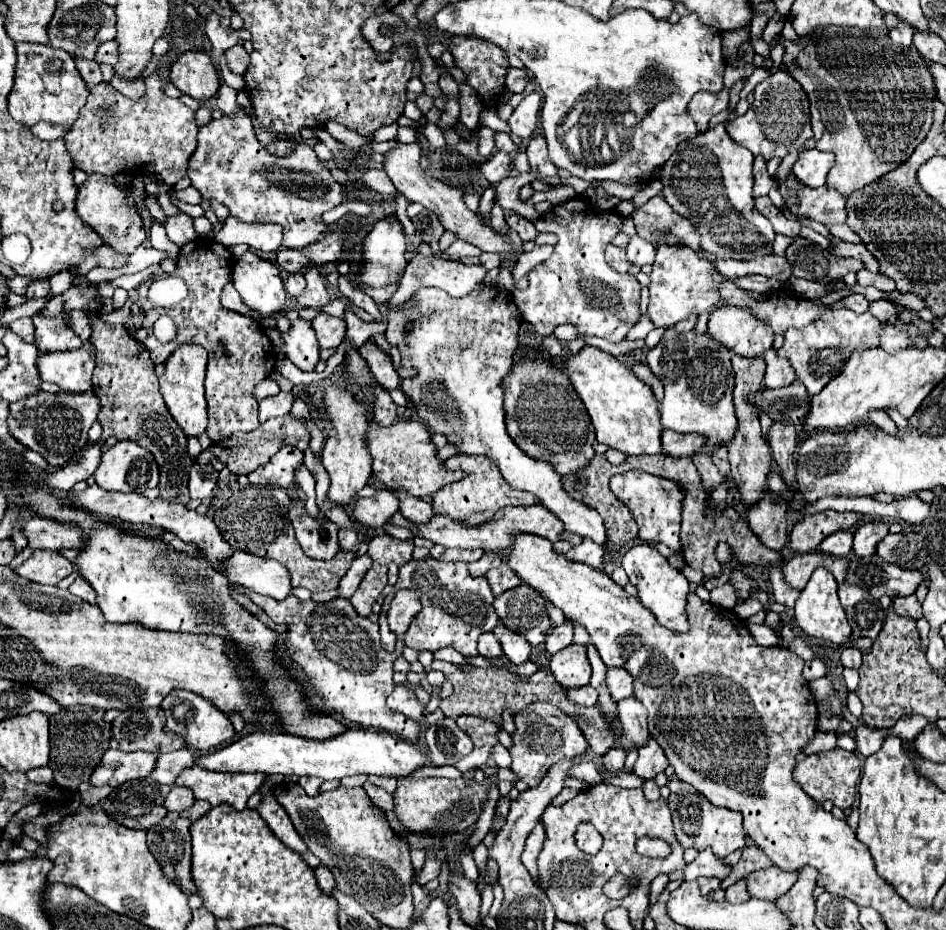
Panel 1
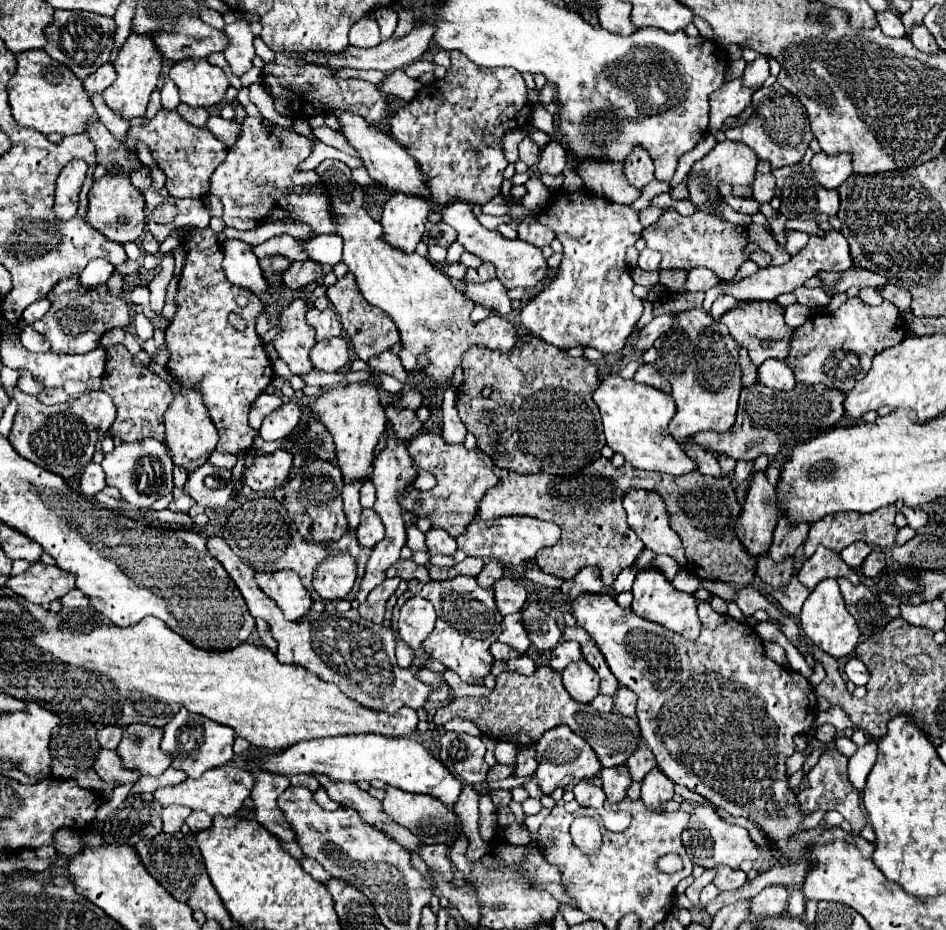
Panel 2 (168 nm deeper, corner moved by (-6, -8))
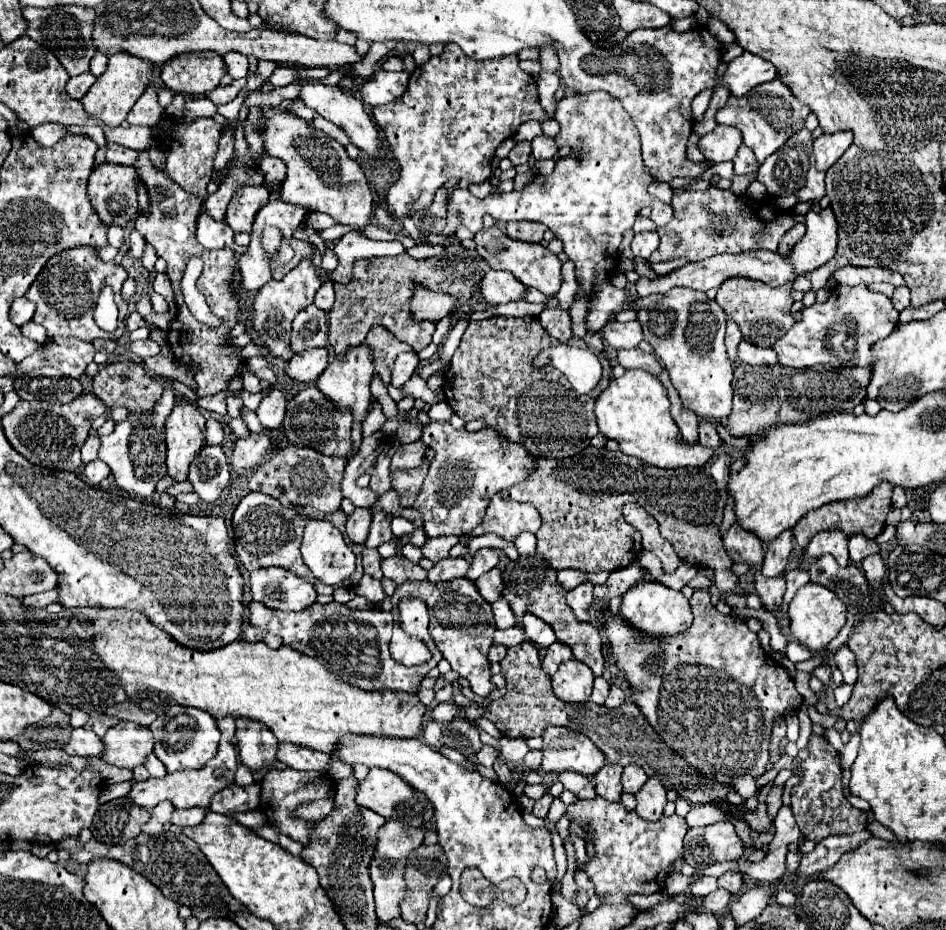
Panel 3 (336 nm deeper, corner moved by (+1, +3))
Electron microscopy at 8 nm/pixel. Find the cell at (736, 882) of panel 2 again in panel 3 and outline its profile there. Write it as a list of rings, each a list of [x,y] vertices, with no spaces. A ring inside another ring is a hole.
[[[726,872],[724,876],[718,878],[718,886],[728,890],[730,894],[740,894],[742,892],[742,884],[744,884],[744,878],[738,872]]]

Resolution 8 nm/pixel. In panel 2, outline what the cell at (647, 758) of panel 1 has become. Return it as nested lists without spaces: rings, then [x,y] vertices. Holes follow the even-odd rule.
[[[655,767],[653,771],[649,771],[649,775],[645,775],[643,779],[643,787],[641,787],[641,799],[645,801],[645,805],[653,811],[659,811],[659,805],[663,801],[673,799],[673,787],[675,783],[659,769]]]

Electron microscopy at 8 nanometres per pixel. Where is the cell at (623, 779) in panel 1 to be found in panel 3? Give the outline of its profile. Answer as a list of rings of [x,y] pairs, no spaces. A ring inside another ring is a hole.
[[[562,772],[558,774],[558,782],[564,784],[566,790],[570,790],[572,794],[576,794],[580,800],[592,800],[596,796],[594,792],[594,786],[592,786],[592,780],[582,776],[582,774],[576,774],[576,772]]]

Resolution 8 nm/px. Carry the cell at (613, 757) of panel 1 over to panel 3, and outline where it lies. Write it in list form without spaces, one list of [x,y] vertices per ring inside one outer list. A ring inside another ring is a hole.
[[[606,764],[592,780],[598,796],[602,796],[602,798],[606,798],[610,802],[620,802],[620,796],[622,796],[620,776],[622,776],[622,766]]]

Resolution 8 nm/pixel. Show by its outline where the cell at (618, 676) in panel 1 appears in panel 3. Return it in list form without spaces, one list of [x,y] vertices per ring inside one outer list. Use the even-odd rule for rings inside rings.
[[[612,686],[612,688],[610,688],[610,694],[608,694],[606,702],[604,702],[604,706],[606,706],[606,708],[618,708],[618,706],[622,706],[624,702],[626,702],[624,690],[618,688],[618,686]]]

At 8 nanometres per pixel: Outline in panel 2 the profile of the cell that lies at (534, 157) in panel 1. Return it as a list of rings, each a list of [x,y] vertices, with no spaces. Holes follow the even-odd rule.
[[[549,141],[543,149],[541,149],[541,159],[537,163],[537,173],[539,175],[561,175],[567,167],[567,159],[565,159],[565,149],[559,141]]]

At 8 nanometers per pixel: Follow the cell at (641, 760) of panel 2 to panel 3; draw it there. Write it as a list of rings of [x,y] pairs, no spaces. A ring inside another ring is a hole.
[[[626,766],[622,774],[622,790],[628,794],[638,794],[640,788],[646,784],[648,776],[638,766]]]

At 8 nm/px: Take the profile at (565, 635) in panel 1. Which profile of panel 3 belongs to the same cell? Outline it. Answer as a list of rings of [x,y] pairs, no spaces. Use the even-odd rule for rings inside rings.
[[[554,642],[554,644],[546,650],[546,656],[544,656],[544,660],[542,660],[542,670],[544,670],[548,676],[554,676],[556,670],[558,670],[558,666],[560,666],[562,662],[566,662],[566,660],[572,660],[572,658],[574,658],[574,656],[572,656],[572,652],[570,652],[568,646],[564,646],[564,644],[560,644],[560,642]]]

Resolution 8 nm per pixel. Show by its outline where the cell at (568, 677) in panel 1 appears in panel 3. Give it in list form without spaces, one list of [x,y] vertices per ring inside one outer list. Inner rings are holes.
[[[578,660],[564,662],[558,672],[552,676],[552,686],[556,698],[566,704],[580,704],[590,700],[594,674],[590,668]]]

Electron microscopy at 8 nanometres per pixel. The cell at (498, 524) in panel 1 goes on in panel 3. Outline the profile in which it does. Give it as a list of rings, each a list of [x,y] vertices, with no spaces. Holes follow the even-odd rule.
[[[496,494],[488,504],[482,524],[474,528],[470,536],[494,532],[512,542],[520,532],[538,532],[540,526],[542,518],[532,504],[502,500],[502,496]]]

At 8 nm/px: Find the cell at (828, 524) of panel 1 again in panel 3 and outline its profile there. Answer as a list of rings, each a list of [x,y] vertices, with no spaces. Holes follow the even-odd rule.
[[[878,484],[878,488],[874,488],[874,492],[870,492],[870,496],[858,498],[858,500],[842,500],[842,502],[830,502],[818,510],[808,512],[804,518],[800,518],[800,522],[792,528],[794,540],[798,542],[800,548],[806,548],[806,544],[812,540],[812,536],[816,536],[820,530],[842,530],[846,536],[852,534],[864,534],[866,538],[876,538],[884,526],[886,526],[886,516],[890,512],[892,506],[892,484]]]

